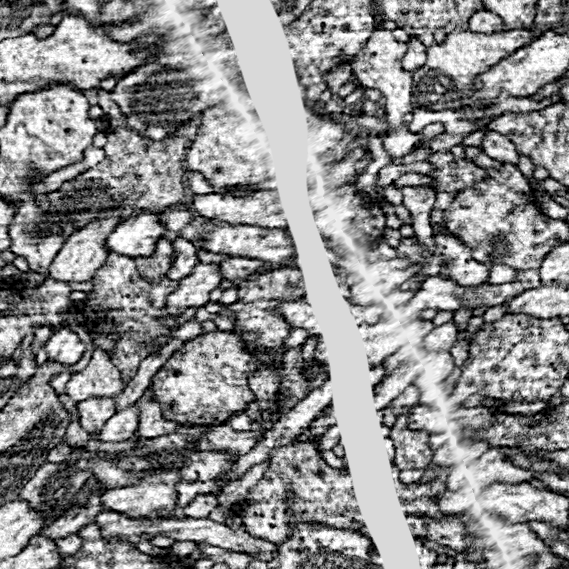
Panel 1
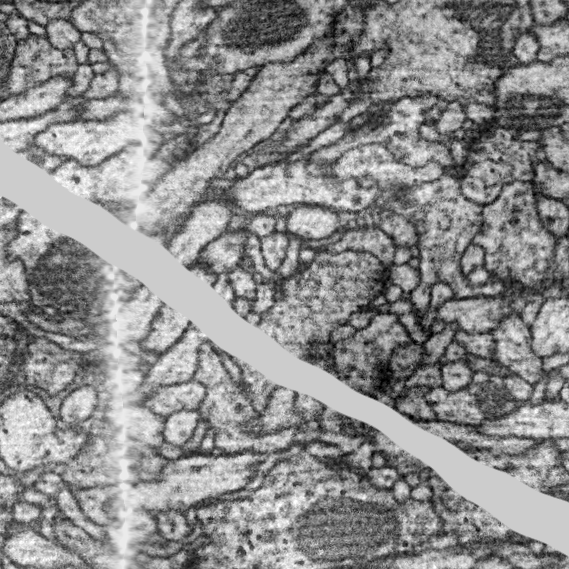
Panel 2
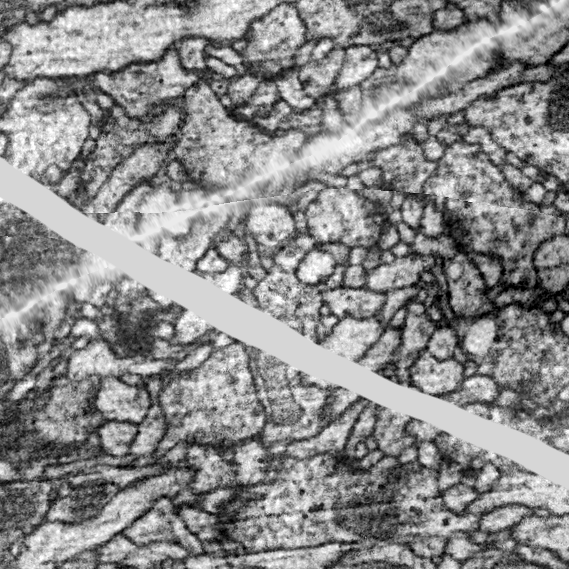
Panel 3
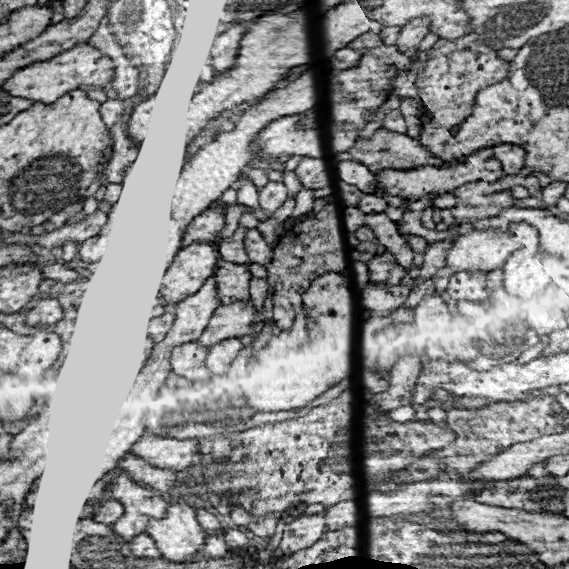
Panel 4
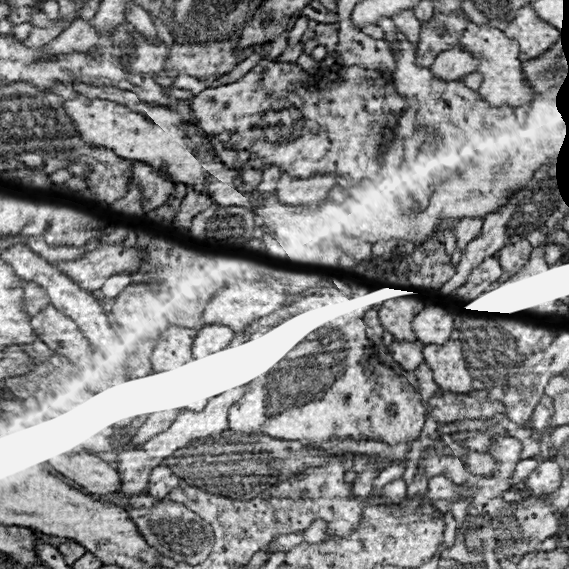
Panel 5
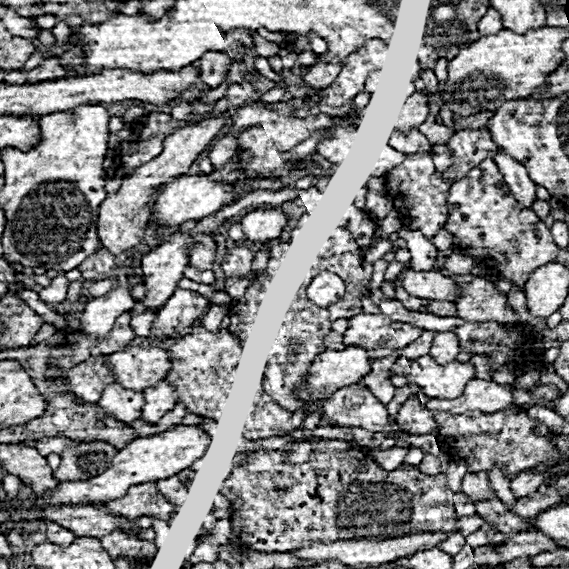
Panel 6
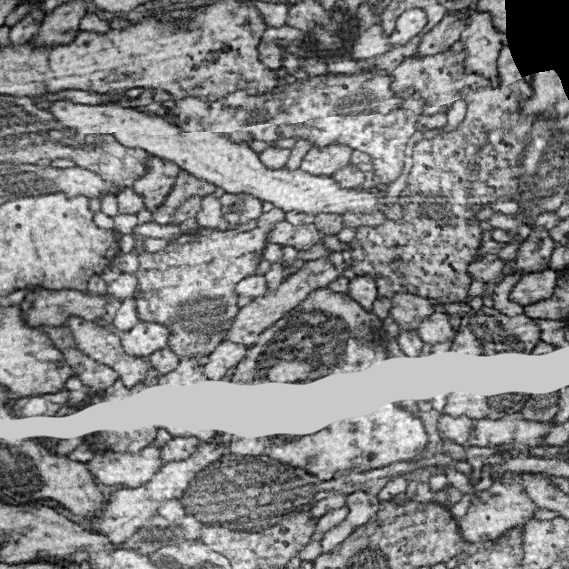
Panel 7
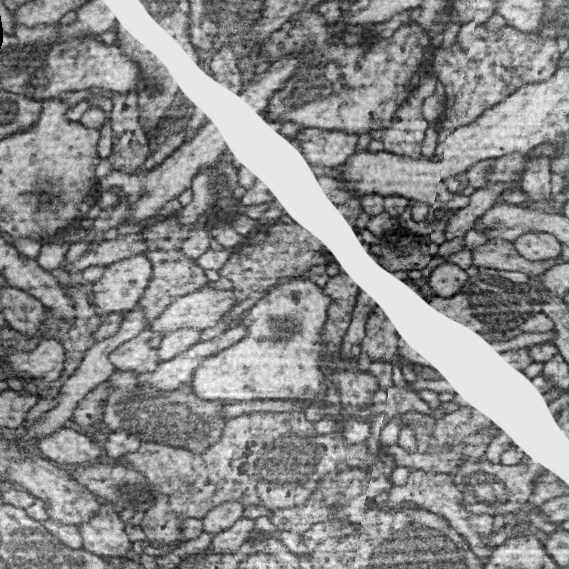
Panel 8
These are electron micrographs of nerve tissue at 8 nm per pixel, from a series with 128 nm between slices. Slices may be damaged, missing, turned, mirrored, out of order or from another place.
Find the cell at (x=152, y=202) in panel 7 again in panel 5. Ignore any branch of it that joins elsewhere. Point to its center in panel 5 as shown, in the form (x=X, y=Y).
(x=156, y=190)

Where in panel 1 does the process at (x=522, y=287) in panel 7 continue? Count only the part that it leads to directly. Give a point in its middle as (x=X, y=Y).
(x=563, y=266)

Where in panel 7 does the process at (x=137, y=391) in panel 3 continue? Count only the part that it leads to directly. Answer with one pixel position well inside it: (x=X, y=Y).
(x=265, y=311)

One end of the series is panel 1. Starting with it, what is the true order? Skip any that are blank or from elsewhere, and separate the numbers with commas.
1, 3, 6, 2, 4, 8, 5, 7

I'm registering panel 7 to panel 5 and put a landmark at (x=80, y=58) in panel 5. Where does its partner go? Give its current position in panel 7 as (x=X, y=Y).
(x=39, y=66)

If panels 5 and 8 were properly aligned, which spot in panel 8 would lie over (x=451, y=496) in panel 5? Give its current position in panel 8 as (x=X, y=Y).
(x=412, y=438)

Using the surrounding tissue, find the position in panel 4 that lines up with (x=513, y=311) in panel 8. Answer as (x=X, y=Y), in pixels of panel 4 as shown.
(x=514, y=342)

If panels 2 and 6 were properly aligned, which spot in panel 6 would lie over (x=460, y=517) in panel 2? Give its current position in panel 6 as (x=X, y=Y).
(x=462, y=463)

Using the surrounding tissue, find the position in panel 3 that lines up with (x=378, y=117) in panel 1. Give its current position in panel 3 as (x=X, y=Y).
(x=328, y=130)

